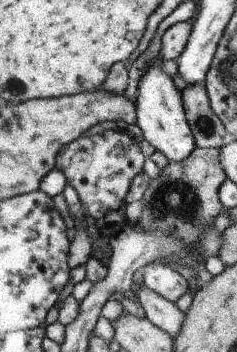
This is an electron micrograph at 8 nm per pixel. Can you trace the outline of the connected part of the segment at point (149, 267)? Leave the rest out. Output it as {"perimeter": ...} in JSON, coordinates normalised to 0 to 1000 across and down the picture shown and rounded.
{"perimeter":[[[624,747],[603,756],[599,801],[616,818],[730,861],[793,821],[789,790],[772,778],[667,747]]]}

